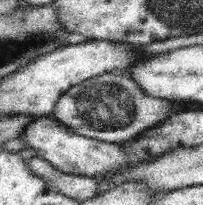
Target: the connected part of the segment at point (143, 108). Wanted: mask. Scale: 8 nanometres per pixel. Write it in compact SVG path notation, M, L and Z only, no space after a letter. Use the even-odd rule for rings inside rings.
M113 72L71 88L59 100L53 117L73 128L79 135L107 143L123 144L142 138L147 131L161 127L173 114L179 112L173 105L177 105L177 102L147 95L147 91L143 91L143 87L132 76Z

